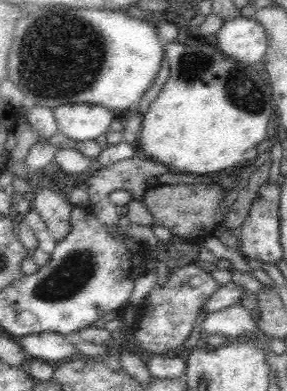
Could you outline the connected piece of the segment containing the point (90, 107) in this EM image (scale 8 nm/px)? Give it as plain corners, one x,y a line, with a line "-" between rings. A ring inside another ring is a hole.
77,103
58,106
54,111
60,134
72,141
99,138
110,130
115,119
103,105

